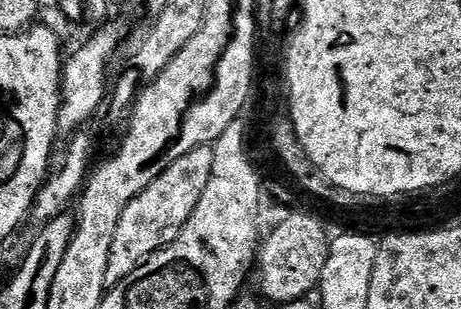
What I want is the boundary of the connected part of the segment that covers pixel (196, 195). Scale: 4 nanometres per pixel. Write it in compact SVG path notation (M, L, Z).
M211 146L196 147L186 157L178 157L174 165L170 165L147 187L130 205L126 205L122 212L122 221L118 221L118 234L114 236L114 245L110 245L110 261L106 261L106 281L108 287L118 285L134 269L138 269L144 260L154 253L163 251L166 245L170 245L182 233L182 229L190 221L190 215L194 209L198 209L198 201L202 201L202 193L206 193L206 185L210 185L210 177L214 169L214 153Z

